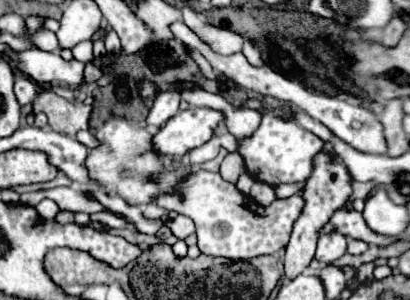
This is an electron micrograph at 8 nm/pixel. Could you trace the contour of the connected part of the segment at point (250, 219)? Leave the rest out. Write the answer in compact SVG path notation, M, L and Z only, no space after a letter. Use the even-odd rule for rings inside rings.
M194 169L194 173L180 185L180 193L160 195L156 203L168 211L186 215L196 223L198 247L204 255L228 259L252 259L258 255L274 255L284 249L290 239L292 225L304 209L304 199L300 195L274 199L266 207L258 205L254 199L244 201L244 195L232 183L224 181L220 173L202 169Z

